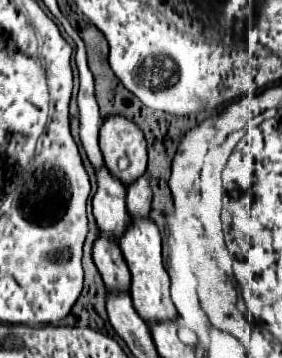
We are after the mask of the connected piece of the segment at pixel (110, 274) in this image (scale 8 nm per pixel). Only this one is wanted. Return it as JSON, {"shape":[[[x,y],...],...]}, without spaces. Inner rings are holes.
{"shape":[[[98,236],[98,240],[94,242],[94,262],[108,292],[130,290],[130,272],[116,242],[112,242],[110,238]]]}

